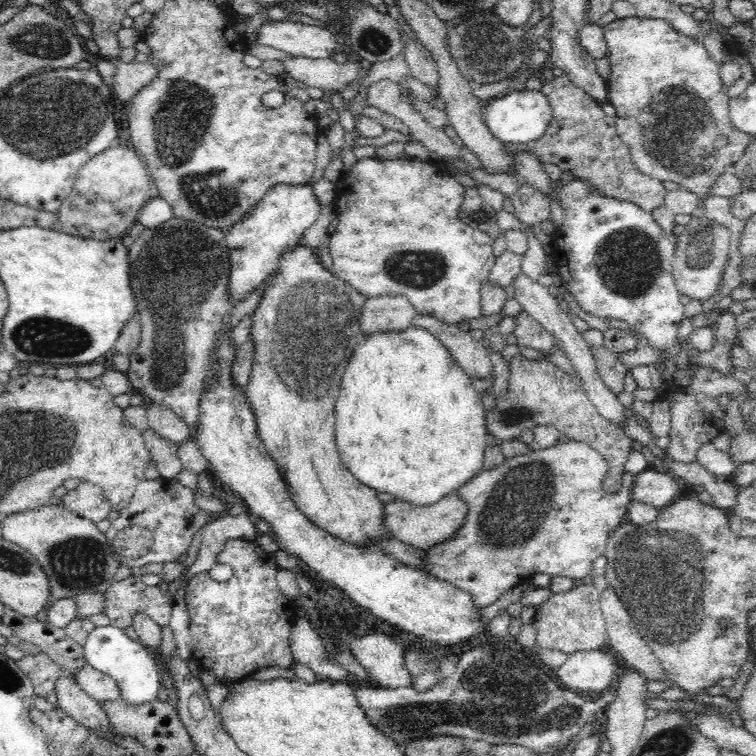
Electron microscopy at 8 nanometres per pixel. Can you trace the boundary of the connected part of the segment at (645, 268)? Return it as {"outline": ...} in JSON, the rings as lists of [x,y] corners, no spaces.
{"outline":[[[572,180],[558,191],[564,212],[563,225],[558,227],[548,242],[552,258],[558,260],[558,271],[566,289],[582,310],[604,319],[627,322],[642,335],[648,347],[666,351],[679,343],[678,328],[684,319],[685,306],[680,302],[673,275],[675,243],[669,239],[651,212],[642,210],[629,200],[602,196],[587,188],[584,180]]]}

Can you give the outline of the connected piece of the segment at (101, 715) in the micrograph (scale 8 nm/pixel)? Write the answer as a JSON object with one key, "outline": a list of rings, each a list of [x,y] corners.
{"outline":[[[64,674],[58,677],[54,691],[57,694],[57,706],[76,722],[89,729],[104,728],[111,732],[113,728],[102,708],[102,701],[88,696],[72,676]]]}

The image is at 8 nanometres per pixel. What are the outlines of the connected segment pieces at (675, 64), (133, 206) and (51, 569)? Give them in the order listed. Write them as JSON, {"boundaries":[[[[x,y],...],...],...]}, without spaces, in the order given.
{"boundaries":[[[[638,15],[633,17],[626,17],[623,19],[616,19],[613,22],[602,27],[604,33],[604,40],[607,42],[607,55],[605,56],[610,61],[611,71],[607,76],[608,82],[608,103],[612,104],[616,109],[615,127],[620,138],[630,149],[631,159],[636,168],[644,174],[655,178],[656,180],[666,182],[671,180],[677,182],[679,188],[692,191],[696,197],[706,200],[709,196],[709,190],[713,182],[722,173],[731,169],[732,165],[742,156],[744,150],[754,137],[738,130],[734,126],[729,115],[729,100],[728,86],[720,79],[721,65],[716,63],[706,51],[701,40],[692,39],[692,37],[680,34],[674,30],[668,21],[653,18],[640,18]]],[[[110,146],[105,148],[102,154],[98,154],[92,160],[88,159],[88,162],[81,166],[70,194],[63,200],[57,213],[62,230],[66,234],[99,241],[121,238],[135,224],[138,213],[150,198],[150,175],[143,159],[131,146]]],[[[48,504],[8,515],[1,524],[1,536],[27,550],[49,578],[50,598],[74,598],[78,594],[104,593],[121,566],[107,536],[96,524],[61,505]]]]}

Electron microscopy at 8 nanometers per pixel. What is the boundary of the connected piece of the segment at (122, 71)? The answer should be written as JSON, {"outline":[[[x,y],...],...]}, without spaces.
{"outline":[[[115,60],[116,74],[111,85],[111,92],[120,106],[128,104],[129,100],[144,86],[156,80],[157,65],[147,61],[143,63],[131,61],[124,63]]]}

